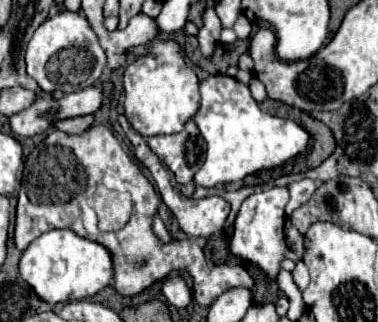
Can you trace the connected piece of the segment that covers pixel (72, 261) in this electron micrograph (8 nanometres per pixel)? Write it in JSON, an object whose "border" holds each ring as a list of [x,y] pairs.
{"border":[[[50,230],[30,242],[30,246],[22,252],[18,270],[22,280],[32,286],[40,300],[50,304],[72,302],[94,296],[110,284],[112,256],[104,246],[76,236],[72,230]]]}

